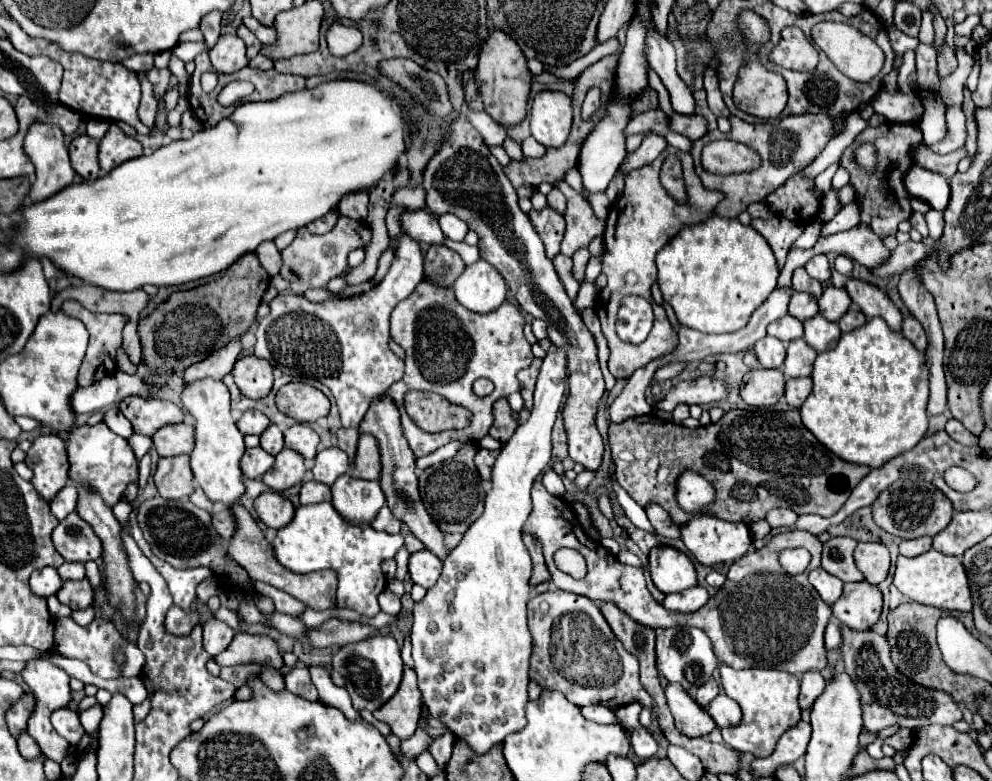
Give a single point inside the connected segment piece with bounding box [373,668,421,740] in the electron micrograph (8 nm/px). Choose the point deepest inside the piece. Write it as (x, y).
(401, 713)

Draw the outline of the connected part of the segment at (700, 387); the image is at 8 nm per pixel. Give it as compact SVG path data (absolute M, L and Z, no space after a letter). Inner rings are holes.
M705 376L705 378L697 378L697 380L677 384L675 388L671 388L671 392L661 402L655 404L655 408L671 412L677 404L689 404L689 406L691 404L699 404L699 406L709 404L709 402L715 400L713 388L717 392L717 402L725 400L727 384L723 380L717 380L717 378L713 378L713 382L711 382L711 378Z

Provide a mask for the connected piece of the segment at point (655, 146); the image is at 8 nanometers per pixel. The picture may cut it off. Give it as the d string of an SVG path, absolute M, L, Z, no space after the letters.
M647 134L647 136L643 138L641 146L621 164L619 170L626 175L629 173L629 170L633 170L633 168L639 168L639 166L645 166L645 164L653 162L653 160L665 150L665 146L667 146L667 142L665 142L661 136L657 136L657 134Z

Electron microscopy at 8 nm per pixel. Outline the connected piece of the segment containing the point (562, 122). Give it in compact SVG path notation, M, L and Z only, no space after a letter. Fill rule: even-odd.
M537 92L529 116L531 135L546 147L561 147L571 130L571 98L563 92Z

